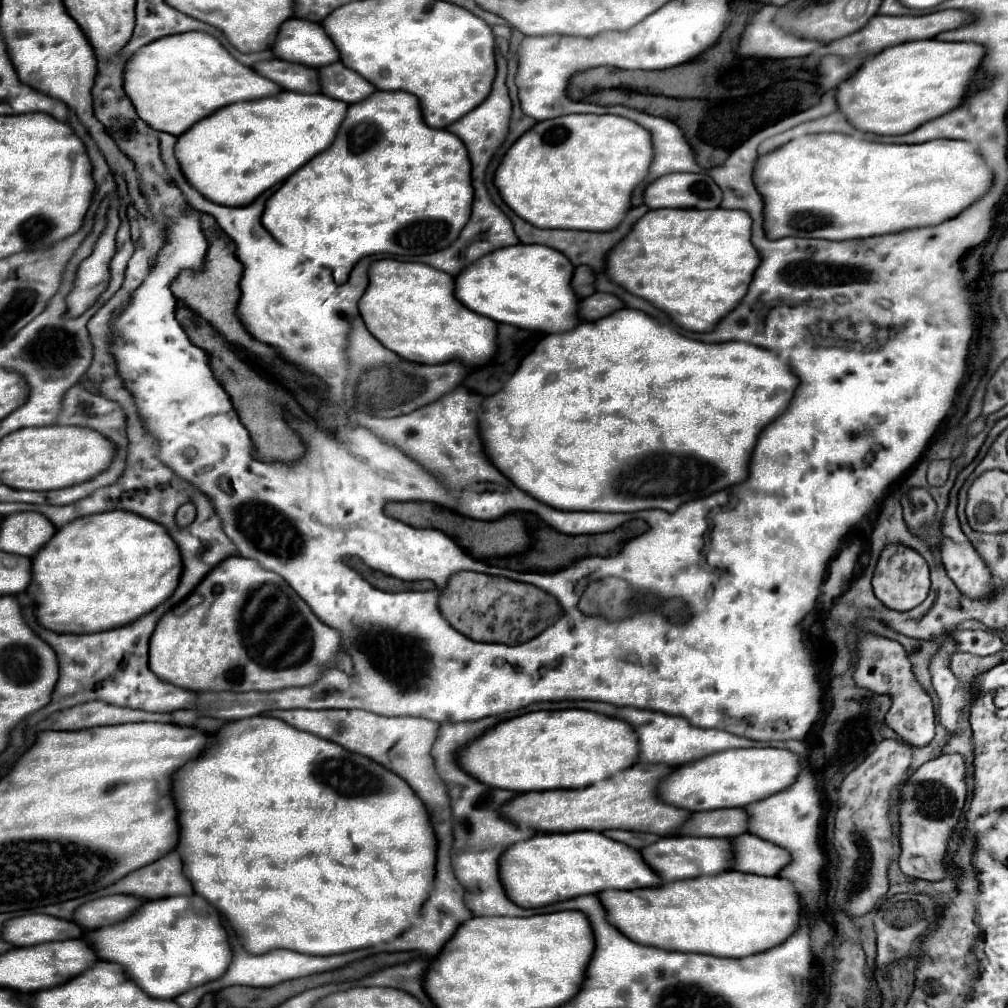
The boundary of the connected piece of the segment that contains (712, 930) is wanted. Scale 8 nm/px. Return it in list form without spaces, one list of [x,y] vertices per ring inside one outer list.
[[[724,871],[722,875],[706,875],[702,879],[682,879],[638,891],[602,891],[598,897],[606,909],[608,923],[634,943],[716,957],[746,957],[776,947],[782,939],[790,937],[790,931],[794,931],[800,921],[800,897],[790,883],[778,877],[742,875],[740,871]]]

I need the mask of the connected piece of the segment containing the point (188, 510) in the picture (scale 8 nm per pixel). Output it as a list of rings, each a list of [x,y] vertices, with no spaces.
[[[186,503],[182,505],[178,511],[176,511],[176,523],[178,527],[188,527],[196,517],[196,507],[192,503]]]

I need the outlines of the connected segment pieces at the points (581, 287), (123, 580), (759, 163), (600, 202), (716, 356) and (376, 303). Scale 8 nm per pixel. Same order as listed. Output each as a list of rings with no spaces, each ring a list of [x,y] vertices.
[[[580,265],[580,267],[574,269],[572,289],[574,289],[574,293],[578,293],[580,299],[584,299],[584,297],[588,297],[588,295],[594,293],[594,275],[592,275],[590,267]]]
[[[106,511],[106,513],[98,513],[98,515],[86,515],[82,519],[74,519],[70,523],[66,523],[64,527],[60,527],[54,537],[32,557],[32,583],[26,589],[34,601],[34,615],[38,619],[40,625],[44,625],[46,629],[54,631],[54,633],[98,633],[98,631],[108,631],[114,627],[122,627],[128,625],[136,619],[140,619],[142,615],[146,615],[146,611],[152,611],[154,607],[158,607],[158,603],[162,603],[166,597],[170,597],[174,593],[174,587],[178,587],[178,575],[182,573],[182,563],[178,563],[178,547],[174,547],[174,541],[170,539],[170,535],[166,535],[166,529],[150,519],[142,519],[140,515],[128,513],[128,511]]]
[[[810,133],[782,147],[758,155],[752,181],[764,199],[764,233],[768,239],[814,237],[814,239],[864,239],[904,231],[910,227],[938,225],[952,219],[990,187],[992,171],[978,149],[966,141],[934,139],[920,145],[870,143],[842,133]]]
[[[562,115],[538,121],[502,157],[494,185],[504,203],[542,229],[614,229],[630,209],[634,187],[648,175],[650,133],[616,115]]]
[[[618,309],[598,321],[580,323],[572,331],[552,333],[542,337],[534,349],[524,357],[516,373],[504,383],[500,391],[488,395],[482,403],[478,423],[480,423],[480,439],[484,443],[484,453],[496,469],[506,475],[518,489],[526,491],[530,497],[546,503],[548,507],[562,511],[608,511],[608,513],[634,513],[642,509],[664,509],[676,511],[682,503],[706,497],[724,487],[736,485],[748,477],[748,461],[750,451],[754,451],[754,443],[758,433],[766,423],[774,421],[790,403],[790,395],[794,395],[794,387],[798,379],[790,371],[788,363],[772,351],[760,349],[750,343],[728,341],[728,343],[702,343],[680,337],[670,329],[656,323],[642,311],[636,309]]]
[[[378,259],[370,263],[368,269],[368,289],[362,295],[358,309],[368,327],[368,331],[390,351],[406,361],[416,363],[448,363],[448,361],[462,361],[466,365],[482,365],[490,361],[496,353],[496,323],[486,319],[454,297],[454,279],[452,275],[438,271],[424,263],[410,263],[410,261],[396,261],[396,259]]]

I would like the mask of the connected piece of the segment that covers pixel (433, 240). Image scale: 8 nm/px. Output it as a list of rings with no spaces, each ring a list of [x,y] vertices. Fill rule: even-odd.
[[[374,91],[370,97],[348,105],[346,119],[342,121],[342,127],[338,129],[338,135],[336,135],[334,143],[326,151],[322,151],[322,155],[316,155],[314,159],[310,159],[310,163],[300,167],[300,171],[290,175],[290,179],[286,179],[286,183],[282,183],[280,189],[266,201],[266,209],[264,209],[264,215],[262,215],[262,225],[284,247],[300,253],[304,259],[310,259],[310,261],[316,261],[322,267],[328,267],[334,275],[334,281],[338,285],[342,285],[342,283],[348,281],[348,273],[352,271],[352,267],[362,257],[376,255],[376,253],[408,257],[408,255],[434,253],[434,251],[440,251],[440,249],[448,247],[460,235],[460,231],[464,229],[464,225],[470,219],[472,195],[474,195],[474,189],[472,189],[472,181],[470,181],[470,159],[466,155],[464,143],[454,133],[450,133],[446,129],[428,127],[422,121],[418,99],[414,99],[414,95],[410,95],[406,91]]]

